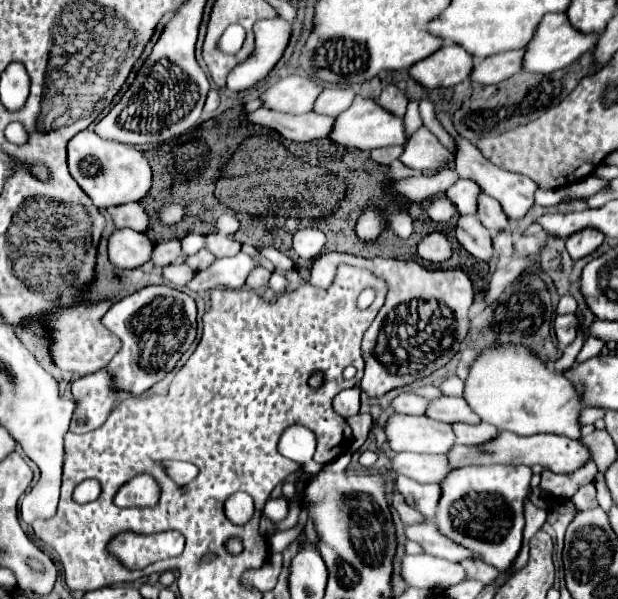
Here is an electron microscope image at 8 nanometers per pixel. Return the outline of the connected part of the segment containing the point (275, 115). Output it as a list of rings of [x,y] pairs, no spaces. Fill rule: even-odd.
[[[256,109],[254,113],[248,113],[246,119],[248,123],[274,129],[284,139],[290,139],[290,141],[322,139],[328,135],[332,127],[332,117],[316,115],[316,113],[290,115],[290,113],[278,113],[278,111],[268,111],[268,109]]]

